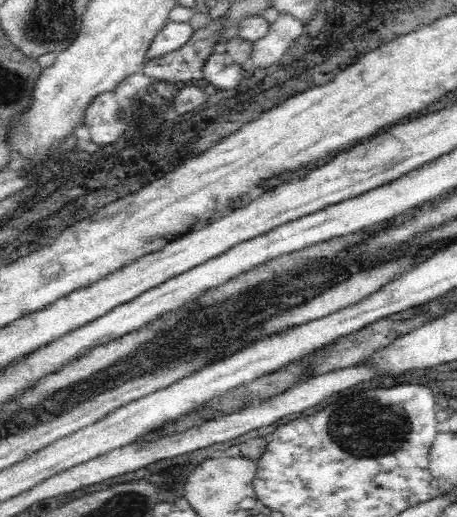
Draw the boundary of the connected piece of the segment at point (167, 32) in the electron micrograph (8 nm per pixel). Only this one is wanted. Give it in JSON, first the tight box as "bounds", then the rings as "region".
{"bounds":[146,19,193,60],"region":[[[167,19],[165,26],[157,33],[157,36],[149,45],[146,60],[178,50],[191,38],[193,31],[189,22],[177,22]]]}

